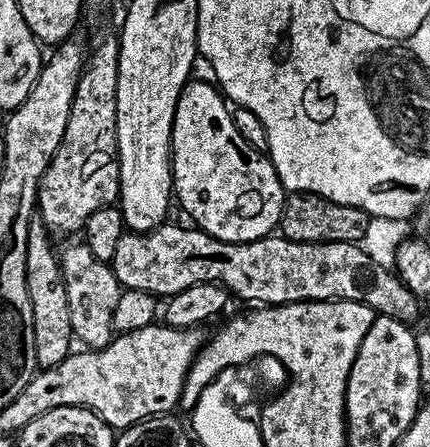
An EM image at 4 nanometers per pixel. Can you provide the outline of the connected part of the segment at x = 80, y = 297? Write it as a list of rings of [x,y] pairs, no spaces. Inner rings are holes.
[[[78,240],[61,249],[59,263],[68,293],[68,308],[75,339],[89,349],[103,348],[113,340],[114,311],[122,291],[113,267],[96,258],[85,242]]]

